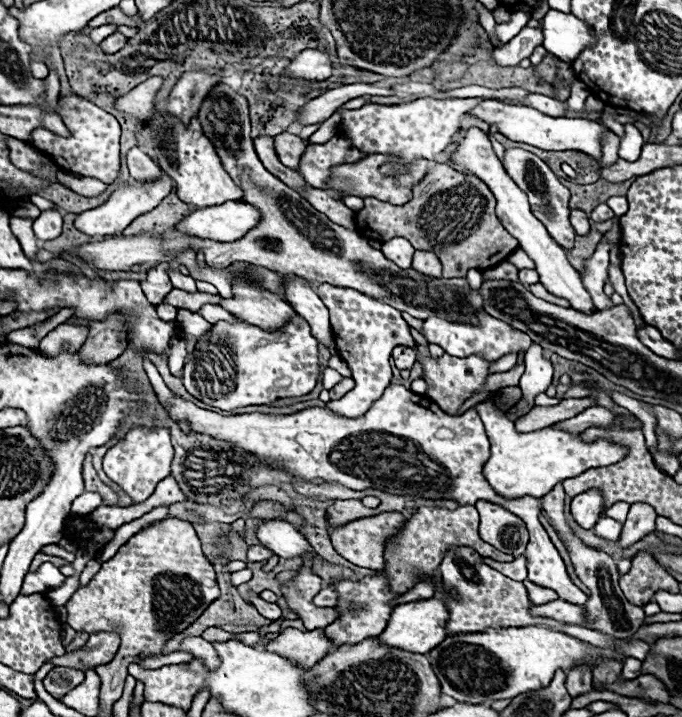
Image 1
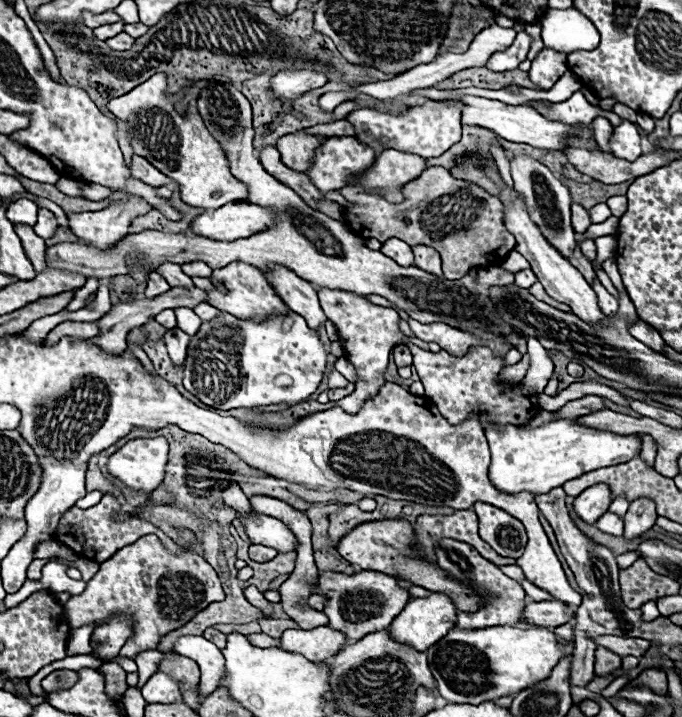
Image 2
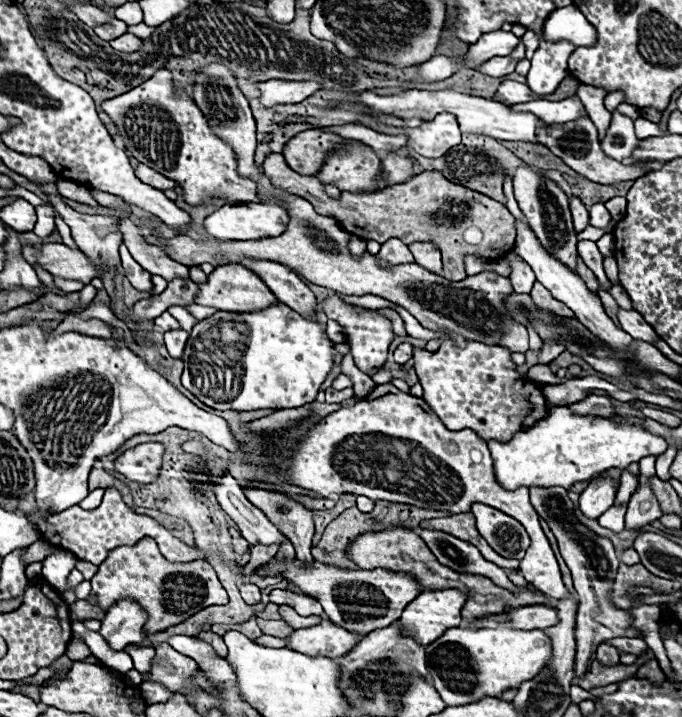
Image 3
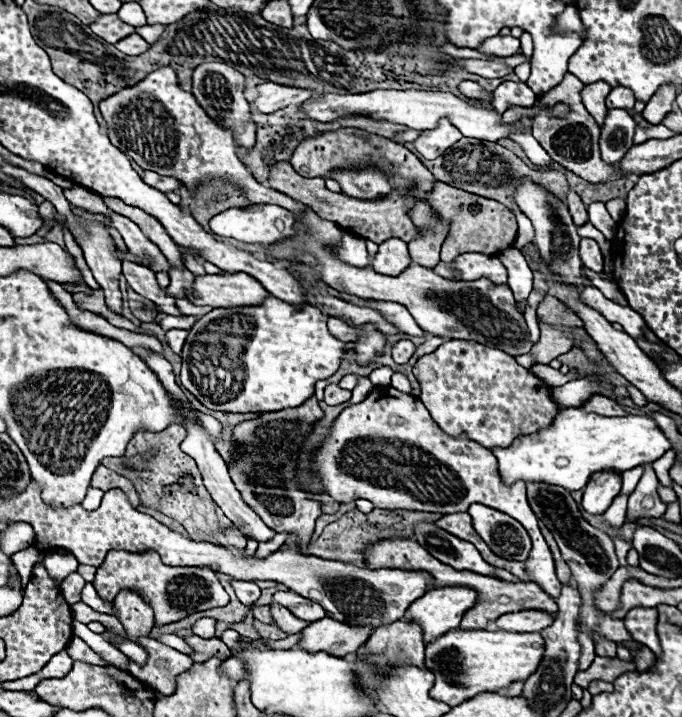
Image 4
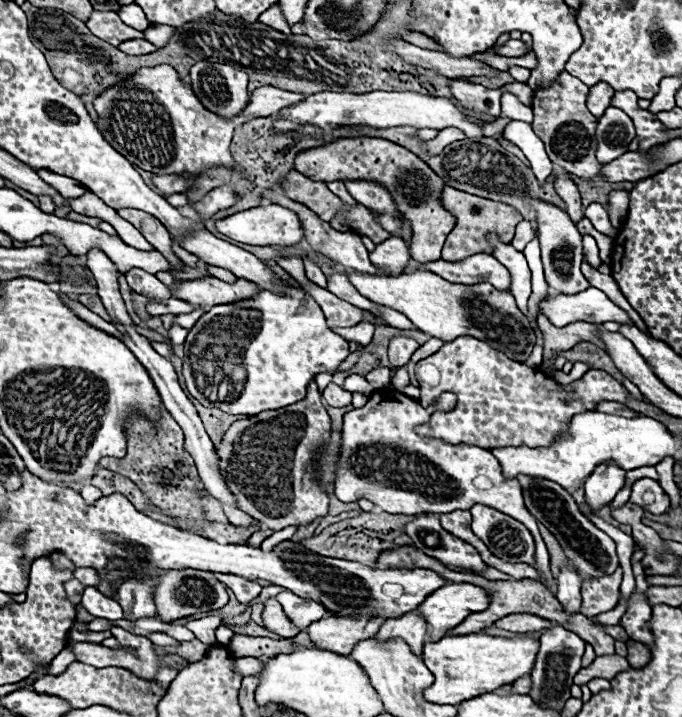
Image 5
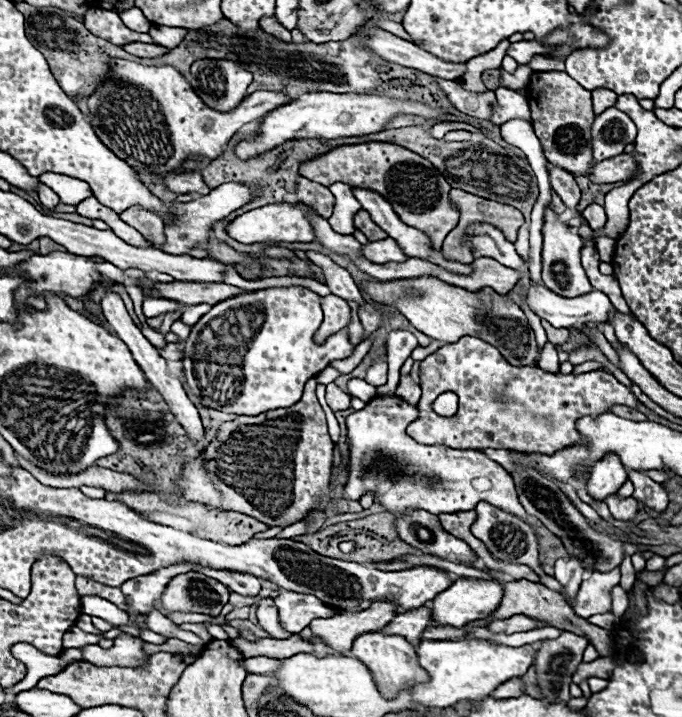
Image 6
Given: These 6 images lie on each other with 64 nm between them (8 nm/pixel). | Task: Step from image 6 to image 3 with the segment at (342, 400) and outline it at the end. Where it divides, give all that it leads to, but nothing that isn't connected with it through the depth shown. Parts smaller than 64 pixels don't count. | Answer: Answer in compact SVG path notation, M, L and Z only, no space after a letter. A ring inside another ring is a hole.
M328 388L326 390L326 402L328 404L338 404L340 400L348 400L354 396L354 388L346 388L346 390L334 390L334 388Z

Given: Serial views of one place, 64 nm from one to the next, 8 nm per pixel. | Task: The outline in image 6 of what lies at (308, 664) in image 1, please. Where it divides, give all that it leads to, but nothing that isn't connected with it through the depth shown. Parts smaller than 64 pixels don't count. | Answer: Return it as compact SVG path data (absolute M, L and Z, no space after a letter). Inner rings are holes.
M376 602L372 604L372 608L364 612L356 612L356 614L342 612L330 618L312 620L310 630L322 644L334 648L340 654L346 654L352 650L352 644L358 636L366 632L382 630L384 624L392 620L392 616L396 616L396 610L392 608L392 604Z

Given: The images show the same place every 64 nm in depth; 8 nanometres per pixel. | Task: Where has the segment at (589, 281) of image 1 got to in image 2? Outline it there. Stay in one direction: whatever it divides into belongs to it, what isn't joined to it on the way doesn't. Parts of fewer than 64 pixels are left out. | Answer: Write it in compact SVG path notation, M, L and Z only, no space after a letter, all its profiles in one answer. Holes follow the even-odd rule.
M608 235L601 236L594 241L596 241L597 250L596 262L601 267L605 260L614 257L618 246L617 239L612 235ZM596 277L591 287L597 295L601 311L607 316L615 316L619 308L618 300L602 286Z

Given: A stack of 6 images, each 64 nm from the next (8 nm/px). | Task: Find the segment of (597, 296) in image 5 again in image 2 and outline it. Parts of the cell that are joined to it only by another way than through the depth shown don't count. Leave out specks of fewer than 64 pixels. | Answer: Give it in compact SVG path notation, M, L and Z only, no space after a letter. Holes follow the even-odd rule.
M636 320L636 324L632 324L632 328L630 328L630 332L632 332L632 336L636 336L636 340L640 340L642 344L646 344L648 348L652 348L654 352L664 352L664 340L660 338L660 334L658 334L658 330L654 330L652 326L648 326L646 322L642 322L642 320Z

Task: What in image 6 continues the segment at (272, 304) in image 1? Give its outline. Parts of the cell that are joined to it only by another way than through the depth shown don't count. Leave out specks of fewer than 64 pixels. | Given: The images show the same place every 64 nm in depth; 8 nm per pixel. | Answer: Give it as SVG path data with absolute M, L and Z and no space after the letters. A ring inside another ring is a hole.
M170 282L156 284L152 292L154 298L168 298L180 304L218 304L220 300L228 300L232 296L244 294L246 290L238 286L230 286L224 282Z

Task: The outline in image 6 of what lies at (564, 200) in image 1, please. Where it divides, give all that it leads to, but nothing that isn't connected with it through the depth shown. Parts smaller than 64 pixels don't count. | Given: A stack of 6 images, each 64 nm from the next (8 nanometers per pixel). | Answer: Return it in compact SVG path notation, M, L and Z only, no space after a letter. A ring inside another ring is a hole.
M552 208L544 210L544 248L542 248L542 280L544 286L560 296L582 296L584 292L590 292L592 286L580 266L580 250L582 250L582 238L576 234L574 228L570 228L566 222L560 222L558 214Z

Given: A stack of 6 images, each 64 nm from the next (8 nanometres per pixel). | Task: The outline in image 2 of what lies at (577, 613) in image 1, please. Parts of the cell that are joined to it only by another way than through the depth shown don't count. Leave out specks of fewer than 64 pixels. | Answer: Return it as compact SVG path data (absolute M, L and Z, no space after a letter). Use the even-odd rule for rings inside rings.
M558 600L550 602L528 602L524 608L524 618L528 624L540 626L560 626L570 620L576 620L576 612Z

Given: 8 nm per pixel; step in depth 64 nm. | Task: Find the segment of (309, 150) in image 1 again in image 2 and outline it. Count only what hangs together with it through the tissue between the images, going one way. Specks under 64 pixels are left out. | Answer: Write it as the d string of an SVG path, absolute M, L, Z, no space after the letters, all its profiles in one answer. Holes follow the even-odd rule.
M332 136L316 148L306 174L312 184L326 194L344 188L348 178L368 168L374 156L372 148L364 148L354 136Z

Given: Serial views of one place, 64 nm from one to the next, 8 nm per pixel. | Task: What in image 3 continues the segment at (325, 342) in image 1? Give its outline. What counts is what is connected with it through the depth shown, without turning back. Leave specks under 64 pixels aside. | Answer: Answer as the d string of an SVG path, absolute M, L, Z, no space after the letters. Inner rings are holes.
M240 260L238 264L244 264L246 268L252 268L252 272L256 272L268 284L268 288L276 294L276 298L282 304L290 306L300 316L312 318L312 316L318 314L314 292L288 266L268 262L268 260Z

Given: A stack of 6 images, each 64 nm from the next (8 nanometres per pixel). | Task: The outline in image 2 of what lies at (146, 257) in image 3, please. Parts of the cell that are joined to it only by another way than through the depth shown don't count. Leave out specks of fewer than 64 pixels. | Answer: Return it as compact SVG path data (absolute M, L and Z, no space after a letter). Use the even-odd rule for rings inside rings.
M168 262L168 264L160 264L154 272L160 272L166 280L168 280L168 284L170 286L180 286L180 288L194 288L194 284L192 284L192 278L190 276L186 276L184 272L182 272L182 268L180 268L180 264L172 264L172 262Z

